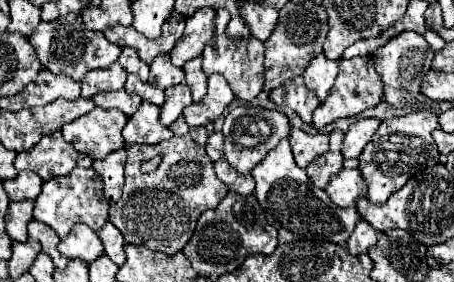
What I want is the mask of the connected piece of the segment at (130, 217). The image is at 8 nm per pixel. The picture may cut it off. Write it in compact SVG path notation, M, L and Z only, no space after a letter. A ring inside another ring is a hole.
M179 117L173 125L173 139L169 141L161 141L157 145L129 145L127 147L127 163L125 163L125 189L123 189L123 197L111 205L109 209L109 221L123 233L127 243L133 245L143 245L151 251L163 251L167 255L173 255L177 251L181 251L185 247L185 243L189 241L189 237L193 235L195 223L199 219L199 215L207 209L215 209L219 205L219 201L227 195L227 185L223 185L213 171L213 163L205 153L205 147L197 145L191 135L189 135L189 127L185 123L183 117ZM155 153L163 155L161 165L151 171L151 173L141 173L141 165L143 161L149 161L155 157Z

